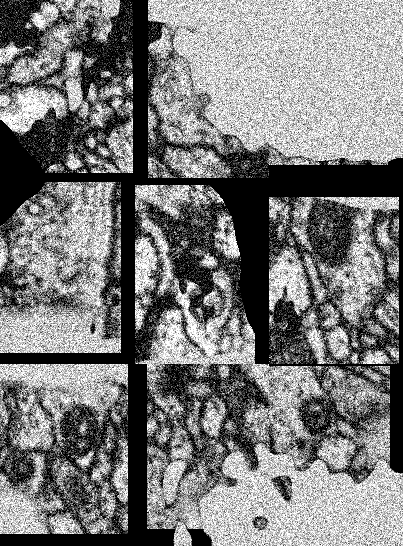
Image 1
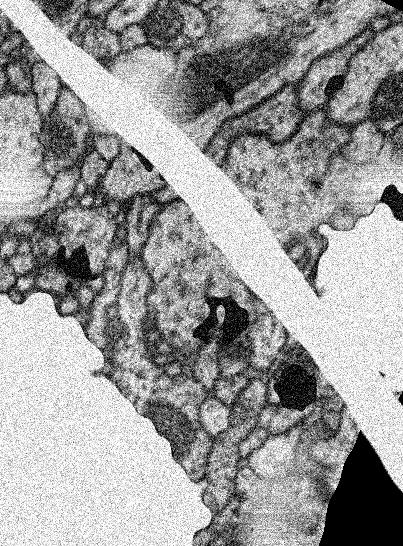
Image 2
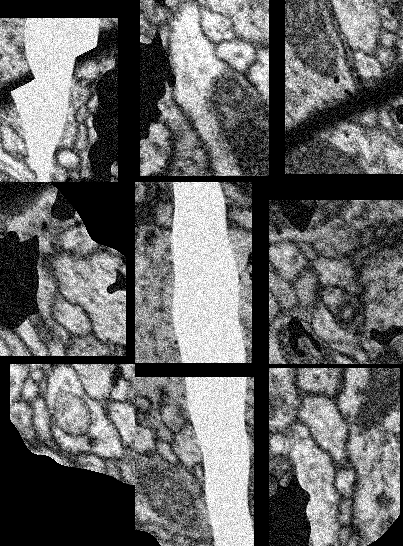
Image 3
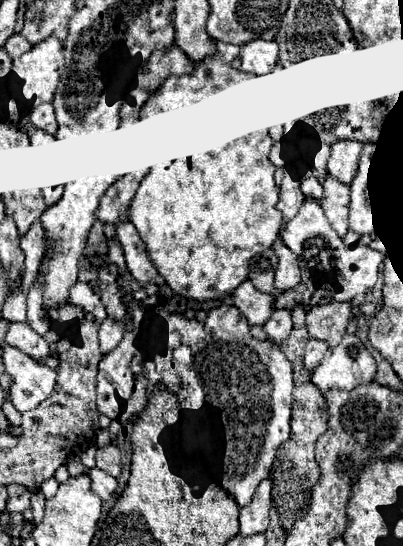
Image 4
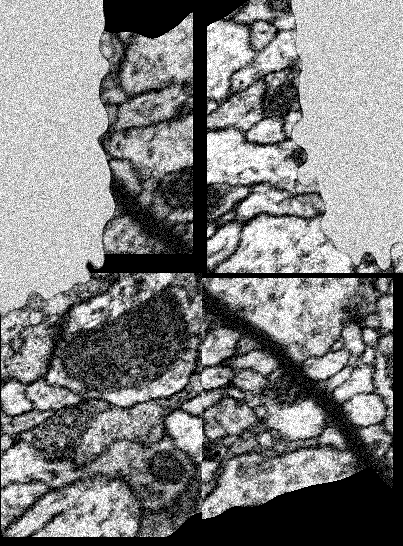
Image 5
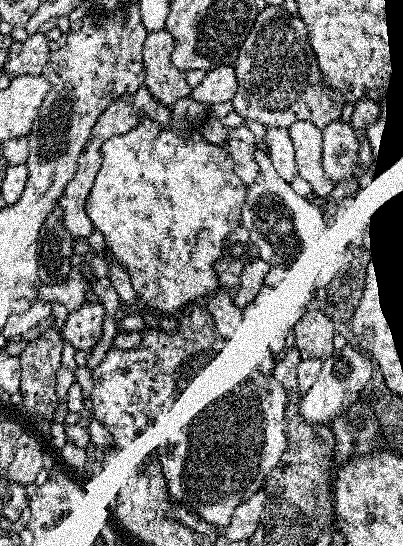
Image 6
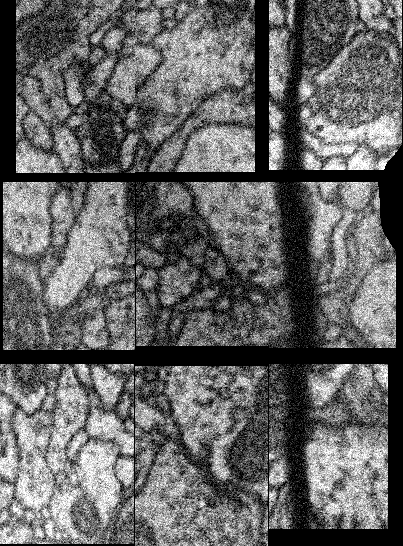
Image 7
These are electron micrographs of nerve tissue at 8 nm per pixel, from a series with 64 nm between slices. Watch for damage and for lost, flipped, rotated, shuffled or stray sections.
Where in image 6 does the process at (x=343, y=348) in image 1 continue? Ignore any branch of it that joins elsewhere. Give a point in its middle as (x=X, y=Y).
(x=16, y=176)

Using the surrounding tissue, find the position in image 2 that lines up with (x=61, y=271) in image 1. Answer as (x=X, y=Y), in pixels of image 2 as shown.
(x=291, y=28)

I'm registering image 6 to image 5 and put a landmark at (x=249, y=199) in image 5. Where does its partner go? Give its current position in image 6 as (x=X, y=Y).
(x=69, y=215)

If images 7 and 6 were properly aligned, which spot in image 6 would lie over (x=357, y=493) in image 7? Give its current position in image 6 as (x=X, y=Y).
(x=382, y=509)

